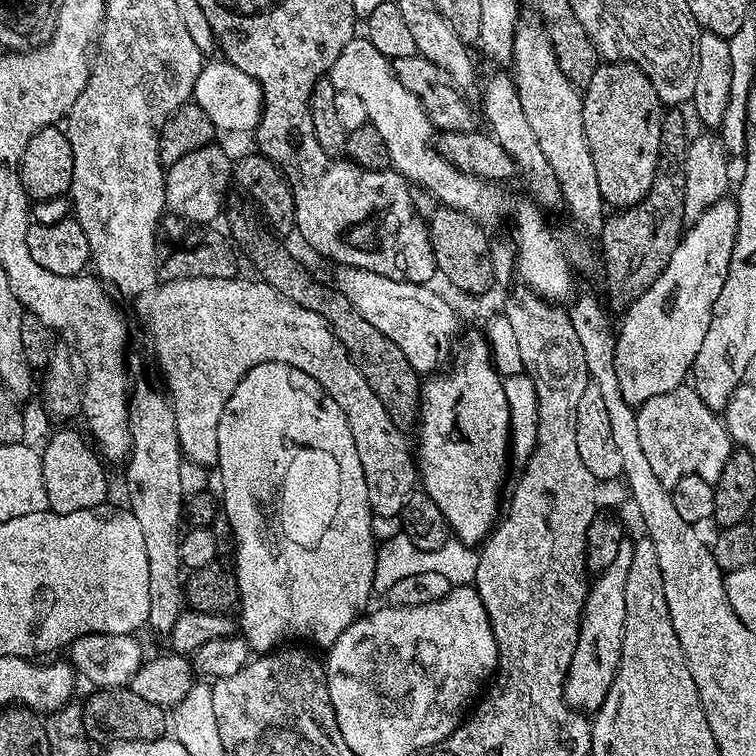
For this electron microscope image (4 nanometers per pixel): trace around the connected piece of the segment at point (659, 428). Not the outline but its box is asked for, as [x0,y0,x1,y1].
[636,384,734,490]

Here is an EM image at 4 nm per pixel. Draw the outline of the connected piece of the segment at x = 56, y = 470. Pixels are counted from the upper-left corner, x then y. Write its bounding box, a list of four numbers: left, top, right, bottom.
[40,426,108,514]

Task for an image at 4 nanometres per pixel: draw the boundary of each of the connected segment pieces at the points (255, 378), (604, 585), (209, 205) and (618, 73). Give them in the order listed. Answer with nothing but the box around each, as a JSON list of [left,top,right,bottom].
[[216,362,378,654],[564,538,634,714],[164,142,234,226],[582,59,666,210]]

